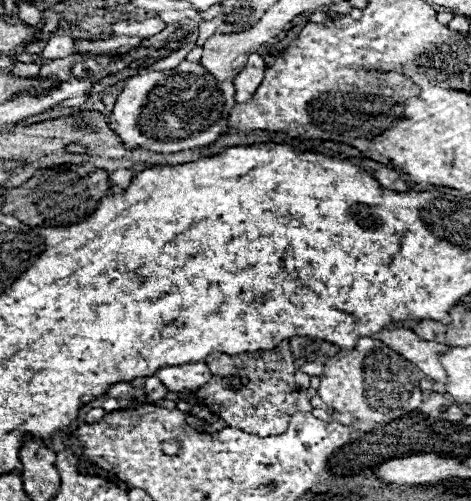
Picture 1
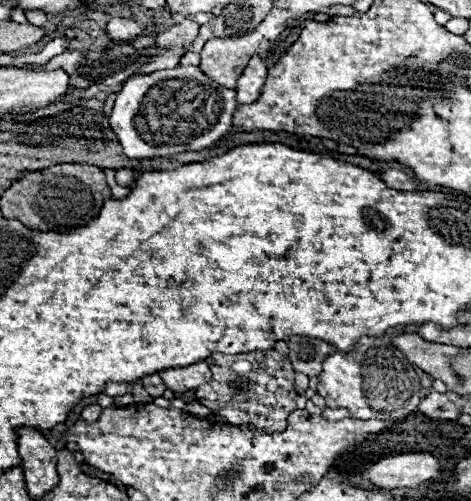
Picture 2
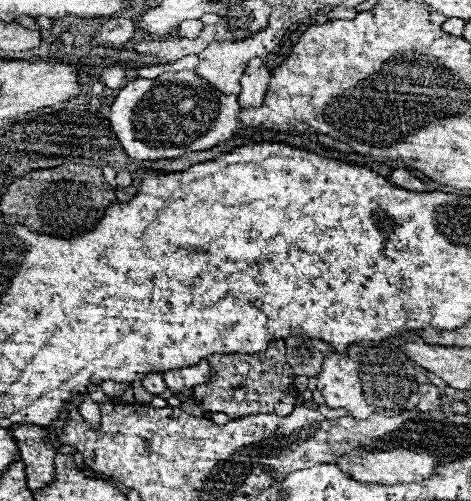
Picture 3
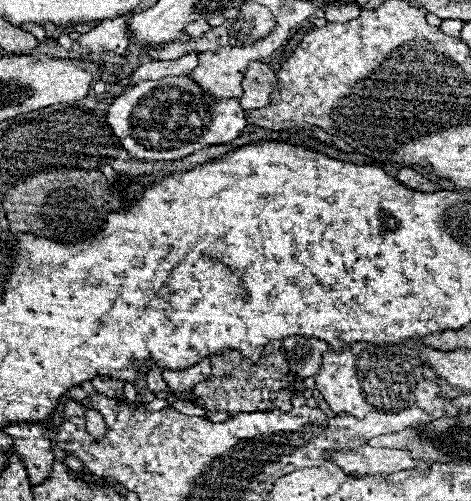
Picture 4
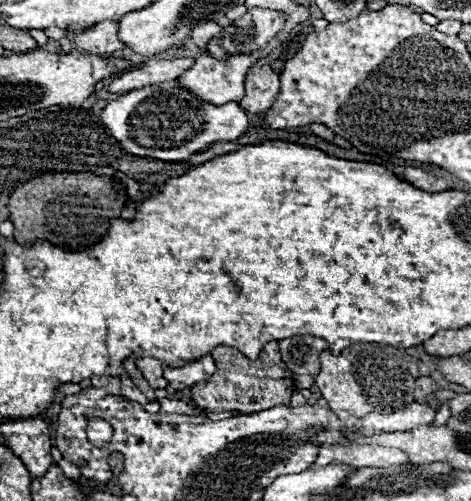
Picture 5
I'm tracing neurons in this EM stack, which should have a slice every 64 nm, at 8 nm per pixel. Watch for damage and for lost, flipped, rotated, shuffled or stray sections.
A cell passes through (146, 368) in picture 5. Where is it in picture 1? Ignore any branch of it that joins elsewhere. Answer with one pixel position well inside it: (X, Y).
(156, 393)

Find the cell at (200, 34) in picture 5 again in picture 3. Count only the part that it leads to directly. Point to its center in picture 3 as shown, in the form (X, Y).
(190, 30)

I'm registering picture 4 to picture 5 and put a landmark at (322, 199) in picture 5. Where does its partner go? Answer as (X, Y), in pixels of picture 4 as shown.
(322, 199)

